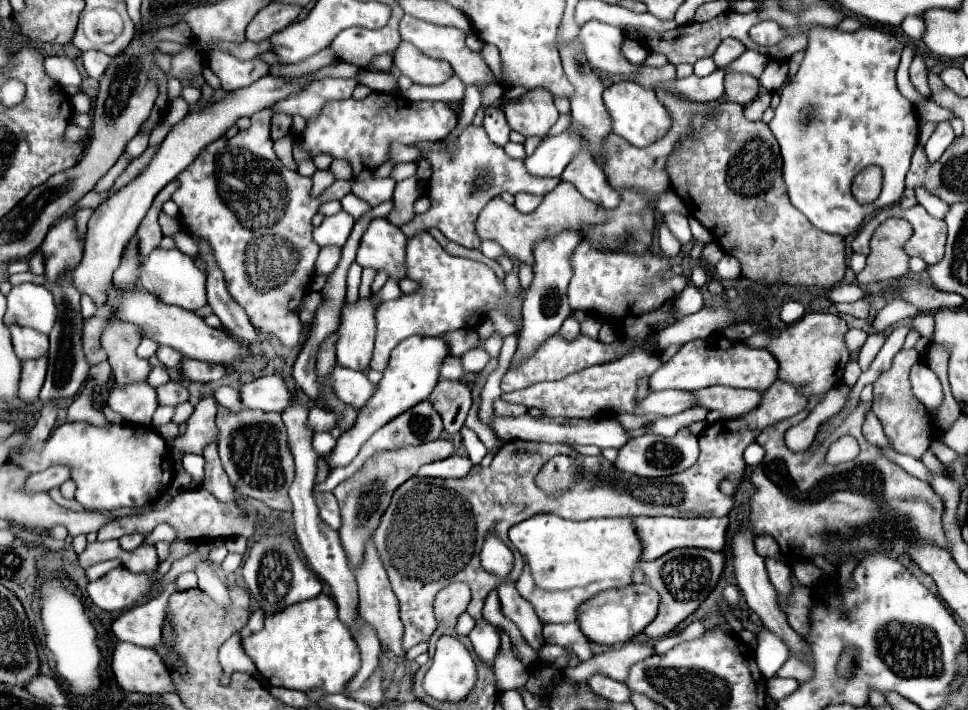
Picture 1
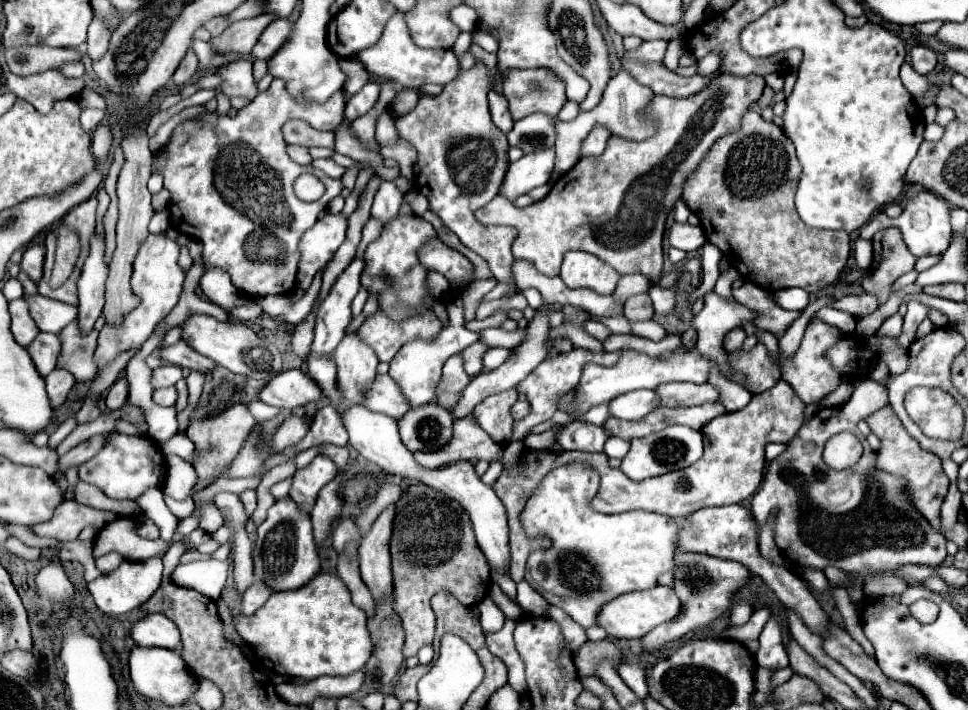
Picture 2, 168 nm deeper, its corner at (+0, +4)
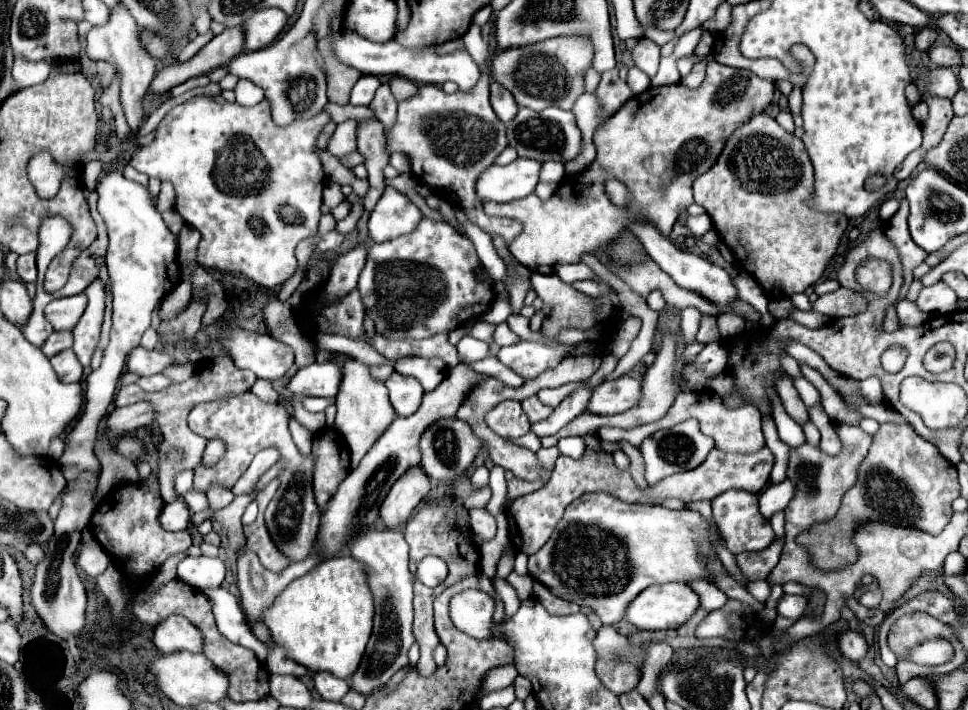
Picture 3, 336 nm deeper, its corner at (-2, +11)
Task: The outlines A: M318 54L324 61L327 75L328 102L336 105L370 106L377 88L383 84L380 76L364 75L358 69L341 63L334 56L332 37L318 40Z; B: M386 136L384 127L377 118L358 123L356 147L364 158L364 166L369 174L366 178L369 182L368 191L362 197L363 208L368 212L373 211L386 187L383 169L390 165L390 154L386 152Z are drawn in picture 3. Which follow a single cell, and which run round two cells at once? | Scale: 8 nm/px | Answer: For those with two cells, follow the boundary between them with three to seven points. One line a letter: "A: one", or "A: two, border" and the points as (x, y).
A: two, border (363, 74), (352, 86), (349, 93), (350, 103)
B: one

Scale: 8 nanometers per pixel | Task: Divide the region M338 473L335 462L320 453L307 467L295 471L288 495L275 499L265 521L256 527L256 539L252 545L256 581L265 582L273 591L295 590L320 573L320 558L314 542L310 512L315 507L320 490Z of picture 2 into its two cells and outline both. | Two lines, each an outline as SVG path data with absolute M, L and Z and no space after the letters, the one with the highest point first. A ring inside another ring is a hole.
M319 453L307 467L295 471L288 495L291 495L303 512L310 514L320 490L334 480L338 473L335 462Z
M291 495L275 499L267 511L265 521L256 527L255 533L252 558L256 581L265 582L273 591L295 590L320 573L311 515L303 512Z

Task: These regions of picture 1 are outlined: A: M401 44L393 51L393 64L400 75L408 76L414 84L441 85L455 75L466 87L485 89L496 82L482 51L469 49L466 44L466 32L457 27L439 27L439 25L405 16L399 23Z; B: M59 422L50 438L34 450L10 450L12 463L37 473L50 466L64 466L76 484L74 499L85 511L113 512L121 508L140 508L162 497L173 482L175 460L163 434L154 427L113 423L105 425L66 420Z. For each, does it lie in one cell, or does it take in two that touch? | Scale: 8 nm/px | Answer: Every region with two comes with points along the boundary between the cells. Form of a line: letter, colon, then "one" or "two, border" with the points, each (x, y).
A: two, border (402, 41), (406, 40), (412, 43), (427, 55), (445, 60), (451, 66), (454, 74)
B: one

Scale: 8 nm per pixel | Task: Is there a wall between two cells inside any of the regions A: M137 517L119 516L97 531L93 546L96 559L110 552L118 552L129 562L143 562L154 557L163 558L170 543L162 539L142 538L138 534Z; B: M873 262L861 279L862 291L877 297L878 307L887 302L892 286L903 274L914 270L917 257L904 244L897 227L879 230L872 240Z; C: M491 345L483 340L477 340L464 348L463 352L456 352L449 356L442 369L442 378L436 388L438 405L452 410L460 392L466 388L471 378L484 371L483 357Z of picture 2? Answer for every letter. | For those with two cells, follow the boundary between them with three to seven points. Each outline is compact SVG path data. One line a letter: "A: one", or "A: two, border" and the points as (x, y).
A: one
B: one
C: two, border (460, 352), (463, 366), (472, 376)

